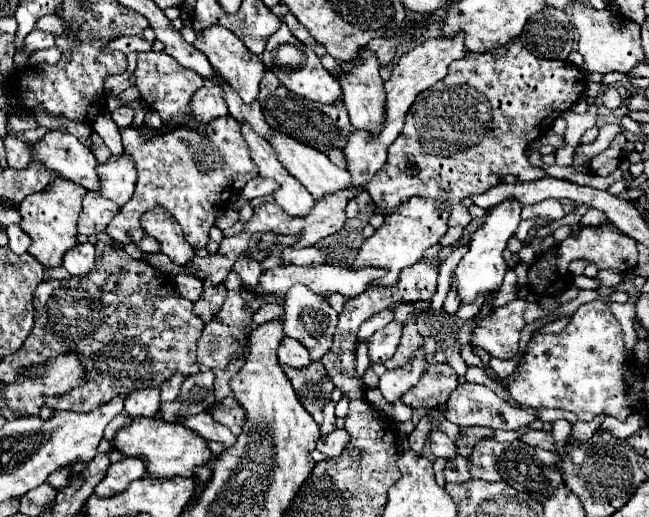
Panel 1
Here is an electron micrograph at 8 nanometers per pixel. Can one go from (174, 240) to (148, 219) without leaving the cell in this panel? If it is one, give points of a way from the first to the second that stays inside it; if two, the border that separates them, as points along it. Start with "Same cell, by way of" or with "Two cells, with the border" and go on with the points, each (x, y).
Same cell, by way of (163, 226)

